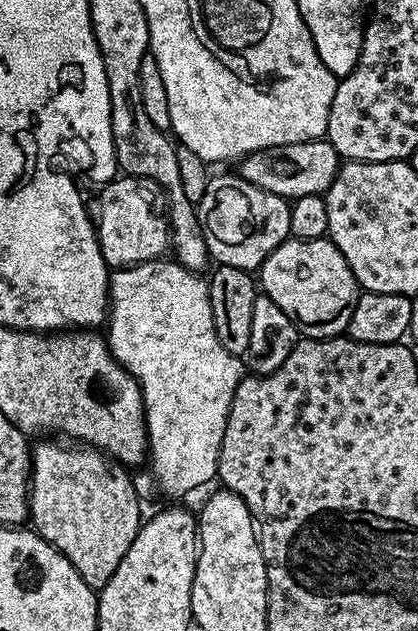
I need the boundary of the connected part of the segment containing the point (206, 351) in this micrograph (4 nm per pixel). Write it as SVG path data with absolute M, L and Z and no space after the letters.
M161 257L158 259L151 259L150 261L146 261L145 263L136 263L132 267L121 267L119 269L113 270L111 272L109 281L108 281L108 318L106 320L106 328L108 327L108 331L106 330L106 338L108 340L108 347L112 350L113 357L116 358L117 361L125 367L125 369L135 377L136 382L140 384L140 392L142 393L142 397L144 398L144 424L148 427L148 455L150 456L150 463L152 459L152 471L156 474L156 483L161 487L162 490L165 491L168 495L188 495L191 491L196 491L199 487L204 487L207 485L211 479L215 480L217 478L216 470L218 469L218 453L222 449L222 433L226 433L226 421L228 420L228 414L230 413L230 405L234 401L234 393L238 389L238 385L240 384L241 379L245 378L246 375L246 367L244 371L244 367L240 362L242 362L241 356L232 355L226 349L222 349L222 341L218 341L218 333L214 329L214 313L210 309L210 293L208 292L208 279L205 278L203 274L197 273L195 271L191 271L190 269L186 269L182 264L169 261L167 263L167 258Z

